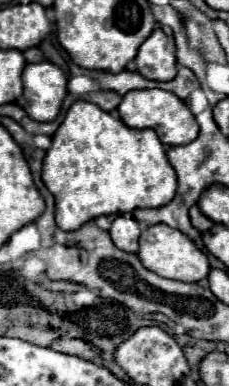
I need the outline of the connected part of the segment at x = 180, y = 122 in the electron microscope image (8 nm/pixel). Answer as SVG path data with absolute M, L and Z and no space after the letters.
M157 88L155 90L131 90L123 96L121 104L117 106L117 112L129 128L153 128L159 140L167 146L189 144L199 134L199 124L195 116L191 114L189 106L183 100L179 100L173 92L167 92L167 90L157 90Z

